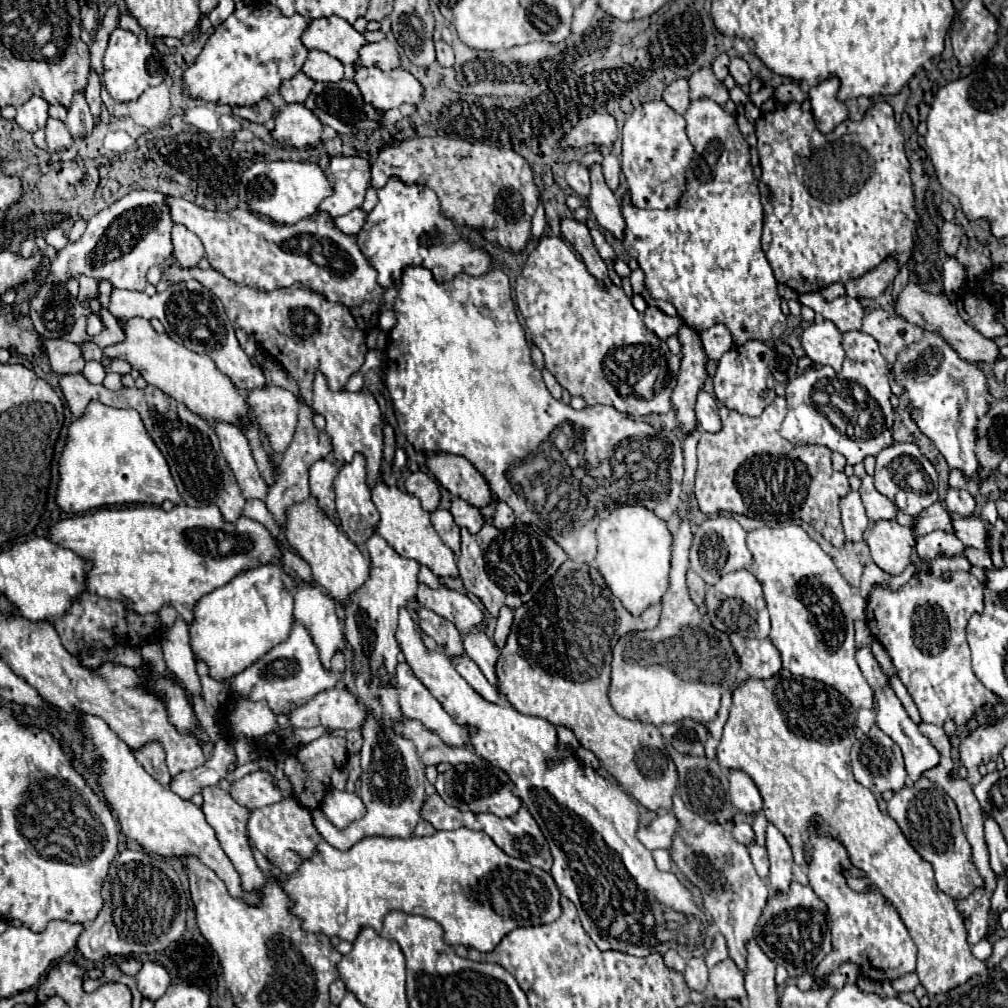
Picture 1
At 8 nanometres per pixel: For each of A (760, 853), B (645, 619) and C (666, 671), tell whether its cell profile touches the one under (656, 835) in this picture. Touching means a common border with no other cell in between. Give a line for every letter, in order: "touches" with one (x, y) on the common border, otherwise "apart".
A: apart
B: touches (663, 810)
C: apart

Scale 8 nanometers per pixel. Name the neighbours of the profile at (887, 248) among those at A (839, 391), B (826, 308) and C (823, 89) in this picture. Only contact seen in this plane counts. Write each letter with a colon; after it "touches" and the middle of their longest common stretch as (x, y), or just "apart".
A: apart
B: touches (809, 292)
C: touches (821, 131)

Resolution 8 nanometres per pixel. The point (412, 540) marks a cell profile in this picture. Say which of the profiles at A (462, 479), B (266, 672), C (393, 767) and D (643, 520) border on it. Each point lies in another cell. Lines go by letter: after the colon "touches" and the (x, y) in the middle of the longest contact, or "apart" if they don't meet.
A: apart
B: apart
C: touches (396, 551)
D: apart

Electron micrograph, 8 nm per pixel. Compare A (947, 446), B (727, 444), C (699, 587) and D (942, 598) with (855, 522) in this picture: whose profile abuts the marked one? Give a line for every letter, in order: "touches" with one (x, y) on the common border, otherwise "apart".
A: apart
B: touches (840, 509)
C: apart
D: apart

